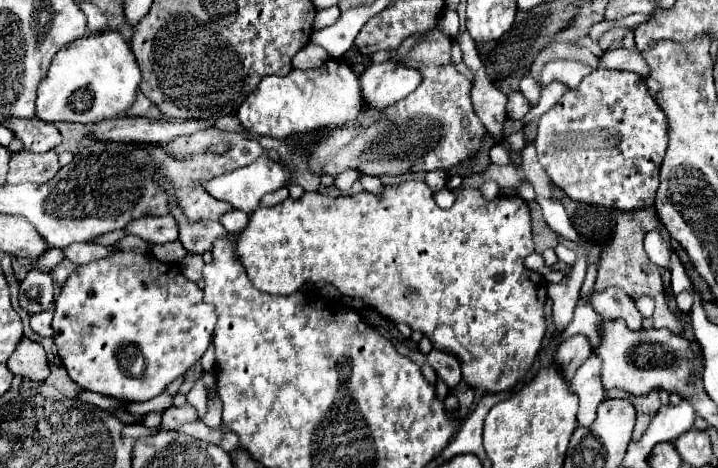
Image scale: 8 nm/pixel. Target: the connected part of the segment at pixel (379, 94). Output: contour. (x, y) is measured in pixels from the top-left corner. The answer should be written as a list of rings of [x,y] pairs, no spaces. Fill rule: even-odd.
[[[394,61],[372,63],[358,79],[364,109],[386,109],[388,105],[408,97],[422,81],[420,71]]]

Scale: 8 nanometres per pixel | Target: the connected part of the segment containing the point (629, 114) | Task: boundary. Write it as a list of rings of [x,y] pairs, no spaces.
[[[594,69],[576,89],[568,89],[562,99],[538,121],[538,141],[534,141],[540,165],[554,185],[574,201],[636,211],[654,205],[660,185],[660,165],[668,147],[668,117],[650,95],[644,77],[632,71]]]

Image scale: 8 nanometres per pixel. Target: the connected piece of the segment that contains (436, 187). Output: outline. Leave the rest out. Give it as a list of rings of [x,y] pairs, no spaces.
[[[432,171],[432,173],[426,173],[426,185],[428,185],[432,191],[440,191],[440,189],[446,187],[448,177],[450,177],[448,171]]]

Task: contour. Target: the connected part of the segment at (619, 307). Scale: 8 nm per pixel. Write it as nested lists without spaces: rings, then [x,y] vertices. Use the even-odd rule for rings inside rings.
[[[604,289],[590,299],[590,305],[604,319],[624,319],[630,329],[642,327],[642,317],[634,305],[634,299],[624,289]]]

